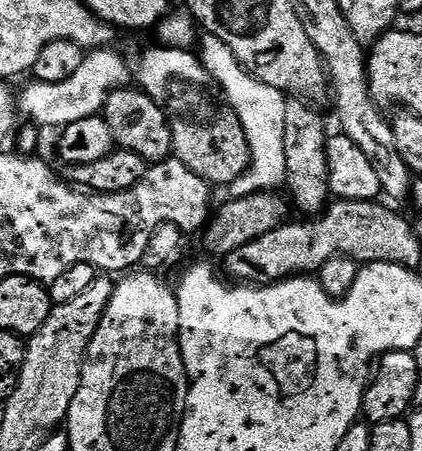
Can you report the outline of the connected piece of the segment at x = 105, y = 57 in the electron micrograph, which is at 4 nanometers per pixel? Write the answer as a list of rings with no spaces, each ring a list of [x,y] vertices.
[[[104,47],[88,52],[74,66],[74,69],[63,82],[45,83],[35,81],[27,90],[20,92],[17,97],[17,109],[20,114],[23,113],[27,117],[32,117],[36,121],[34,124],[39,125],[55,125],[54,127],[62,127],[69,123],[77,123],[86,117],[94,117],[102,110],[104,100],[108,93],[113,89],[126,86],[129,81],[129,65],[122,61],[117,54],[114,53],[114,48]]]

